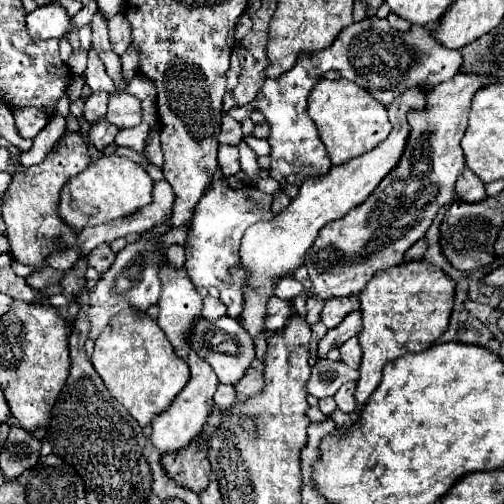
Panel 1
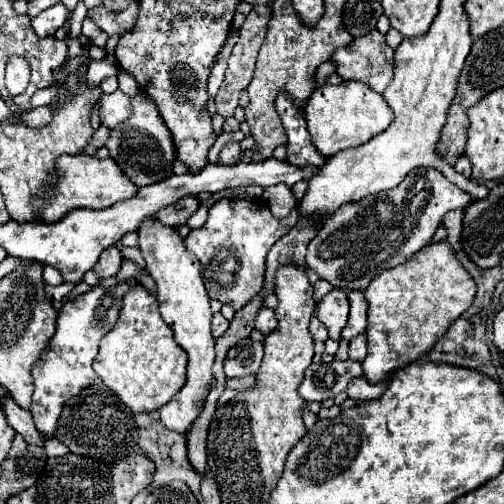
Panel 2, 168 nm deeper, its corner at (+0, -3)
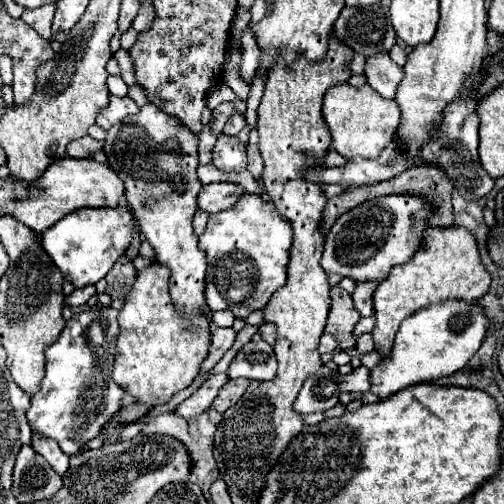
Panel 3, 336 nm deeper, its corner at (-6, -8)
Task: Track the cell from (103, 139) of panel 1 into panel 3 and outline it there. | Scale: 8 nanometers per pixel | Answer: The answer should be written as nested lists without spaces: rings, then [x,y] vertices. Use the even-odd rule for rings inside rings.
[[[84,136],[80,140],[74,140],[68,146],[68,156],[72,156],[72,158],[92,158],[98,150],[102,150],[102,144],[104,142],[94,140],[92,136]]]

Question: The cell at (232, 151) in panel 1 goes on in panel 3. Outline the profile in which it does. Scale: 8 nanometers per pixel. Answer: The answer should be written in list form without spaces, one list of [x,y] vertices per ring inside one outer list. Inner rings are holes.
[[[220,134],[212,150],[212,162],[218,170],[224,172],[246,170],[246,144],[242,144],[236,136]]]

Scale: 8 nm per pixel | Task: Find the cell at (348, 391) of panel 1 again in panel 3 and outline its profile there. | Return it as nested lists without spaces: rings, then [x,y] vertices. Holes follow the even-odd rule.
[[[456,300],[436,304],[432,308],[424,308],[414,316],[406,318],[394,338],[394,346],[388,358],[380,360],[370,372],[370,392],[378,398],[386,398],[402,388],[420,382],[432,382],[442,376],[454,374],[464,368],[466,360],[470,360],[480,348],[478,336],[484,338],[488,328],[488,320],[482,314],[478,304],[458,304]],[[462,332],[462,344],[458,334]]]

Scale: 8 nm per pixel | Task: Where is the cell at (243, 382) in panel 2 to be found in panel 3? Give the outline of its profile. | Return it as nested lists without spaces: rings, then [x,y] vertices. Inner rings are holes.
[[[244,378],[228,380],[228,382],[220,388],[220,392],[218,392],[216,400],[212,402],[212,408],[216,408],[218,412],[224,412],[226,408],[234,406],[234,404],[240,400],[240,396],[244,394],[246,386],[248,386],[248,380],[244,380]]]

